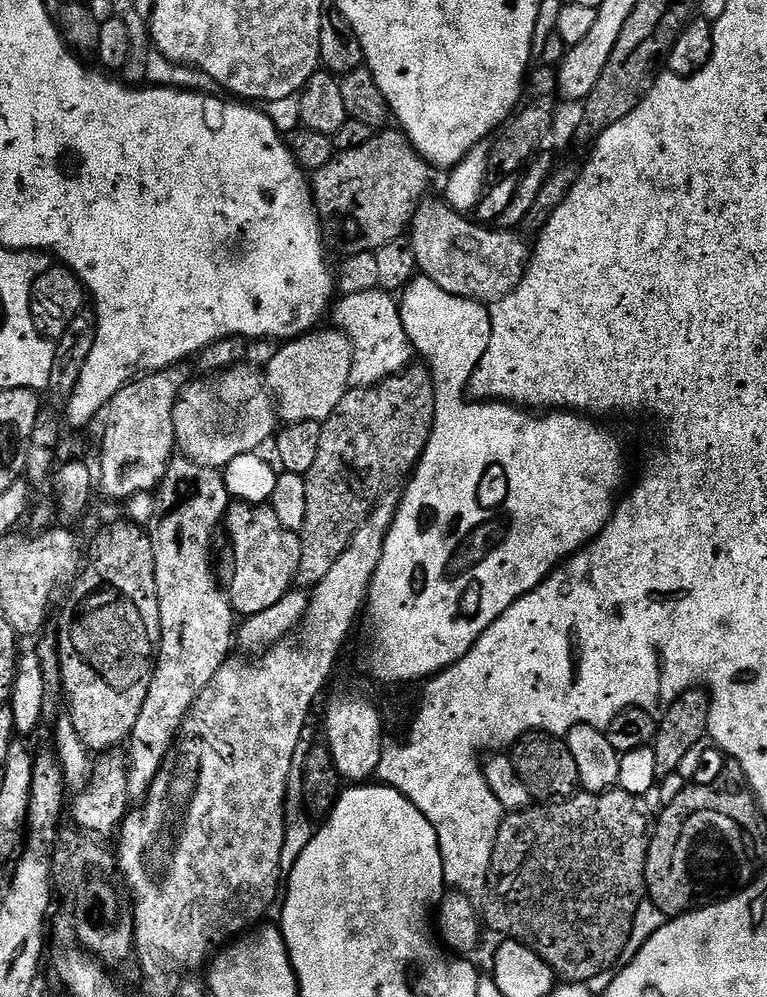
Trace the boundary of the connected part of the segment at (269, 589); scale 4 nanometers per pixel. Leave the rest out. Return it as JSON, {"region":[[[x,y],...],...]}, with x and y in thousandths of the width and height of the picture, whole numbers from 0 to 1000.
{"region":[[[308,512],[299,513],[295,519],[295,530],[302,533],[302,557],[301,561],[305,563],[302,567],[302,574],[300,577],[300,583],[302,583],[302,591],[299,589],[296,591],[295,597],[299,602],[302,604],[304,615],[312,616],[314,619],[323,619],[336,616],[342,612],[348,612],[352,608],[357,608],[359,605],[362,605],[368,602],[369,598],[375,594],[382,593],[383,590],[383,581],[387,579],[390,570],[391,570],[391,540],[387,535],[373,532],[365,524],[362,524],[362,518],[353,514],[352,512],[318,512],[323,514],[308,514]]]}

